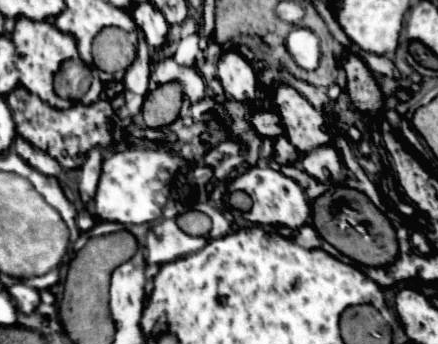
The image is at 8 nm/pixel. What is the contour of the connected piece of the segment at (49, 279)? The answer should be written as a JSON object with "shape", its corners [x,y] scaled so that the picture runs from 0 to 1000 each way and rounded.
{"shape":[[[130,776],[98,802],[75,805],[59,814],[59,823],[64,831],[91,846],[98,840],[114,840],[114,834],[132,820],[135,808],[135,776]]]}

